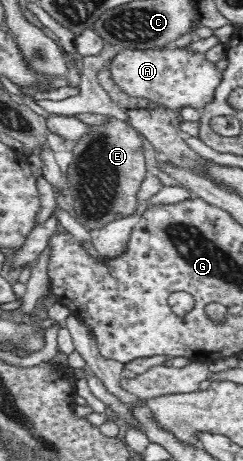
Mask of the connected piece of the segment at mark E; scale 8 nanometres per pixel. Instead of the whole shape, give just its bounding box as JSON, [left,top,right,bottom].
[65,119,147,234]

